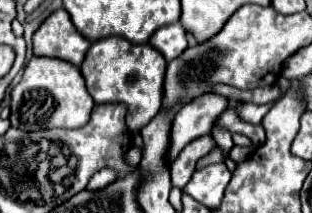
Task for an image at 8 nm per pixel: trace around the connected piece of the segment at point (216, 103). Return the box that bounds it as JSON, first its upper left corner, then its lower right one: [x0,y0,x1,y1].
[169,93,229,161]

